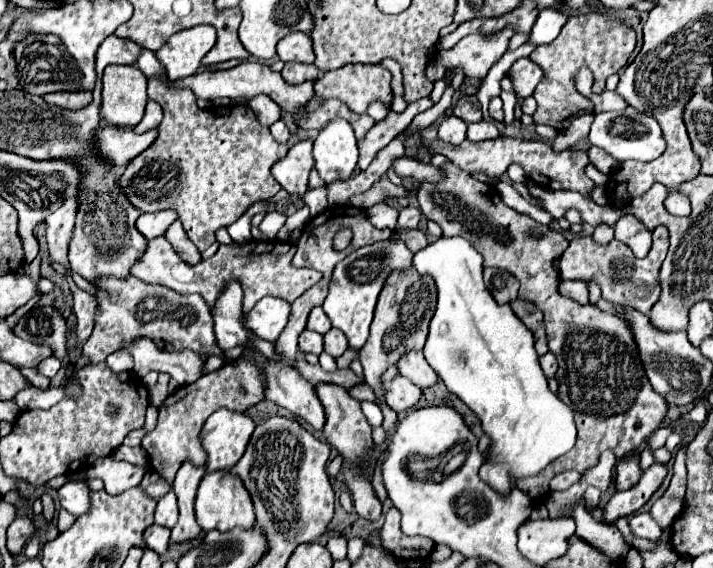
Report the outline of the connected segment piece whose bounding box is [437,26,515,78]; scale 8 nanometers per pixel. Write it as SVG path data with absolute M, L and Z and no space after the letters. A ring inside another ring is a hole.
M507 26L495 34L469 34L451 50L439 50L437 60L447 68L461 66L469 78L485 78L495 60L499 60L509 40L515 36L515 28Z

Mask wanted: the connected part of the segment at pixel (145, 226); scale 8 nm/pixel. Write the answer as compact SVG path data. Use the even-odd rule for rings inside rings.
M161 210L161 212L153 212L153 214L141 214L137 218L135 226L147 240L151 240L157 236L163 236L175 220L177 220L177 212Z

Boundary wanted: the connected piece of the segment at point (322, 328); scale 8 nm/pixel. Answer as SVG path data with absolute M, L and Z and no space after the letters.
M317 306L317 308L313 308L313 310L309 312L307 328L309 328L309 330L315 330L315 332L319 332L319 334L327 334L327 332L331 330L331 322L329 322L329 318L325 316L325 312L323 312L321 306Z

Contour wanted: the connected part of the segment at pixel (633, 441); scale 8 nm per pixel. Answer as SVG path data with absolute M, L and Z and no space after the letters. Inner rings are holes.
M443 162L441 170L445 172L441 182L419 184L417 200L421 212L427 220L437 222L445 236L463 236L469 240L483 256L483 266L495 266L511 272L521 282L519 296L541 308L545 316L547 346L559 362L559 370L555 374L559 384L557 396L575 414L579 432L575 446L543 468L541 474L517 480L517 488L533 498L531 504L541 506L545 502L543 498L549 494L549 482L555 474L563 470L585 472L597 464L599 454L605 450L611 450L617 458L637 452L645 438L659 428L667 412L667 402L651 388L645 368L639 360L637 344L633 342L625 320L591 304L583 306L559 294L557 286L561 278L555 272L553 262L569 246L563 234L511 210L503 204L493 184L471 178L469 172L459 170L455 164ZM527 230L541 230L543 238L533 238L527 234Z

